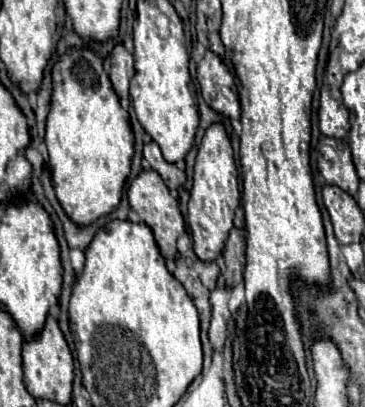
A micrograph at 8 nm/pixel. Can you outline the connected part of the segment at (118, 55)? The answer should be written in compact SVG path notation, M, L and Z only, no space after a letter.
M116 42L110 54L110 80L118 96L128 96L128 82L134 76L134 56L124 44Z

